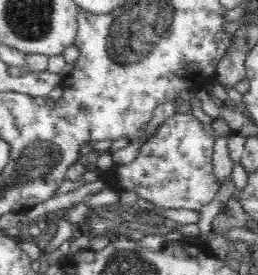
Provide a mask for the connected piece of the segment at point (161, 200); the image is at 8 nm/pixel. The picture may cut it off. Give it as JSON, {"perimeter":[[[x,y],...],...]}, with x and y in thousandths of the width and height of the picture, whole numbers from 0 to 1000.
{"perimeter":[[[678,407],[605,487],[543,531],[543,564],[508,596],[438,604],[403,625],[395,658],[446,691],[519,695],[589,742],[655,756],[721,756],[775,767],[822,735],[849,698],[829,636],[826,524],[833,495],[814,451],[791,455],[744,411]]]}

